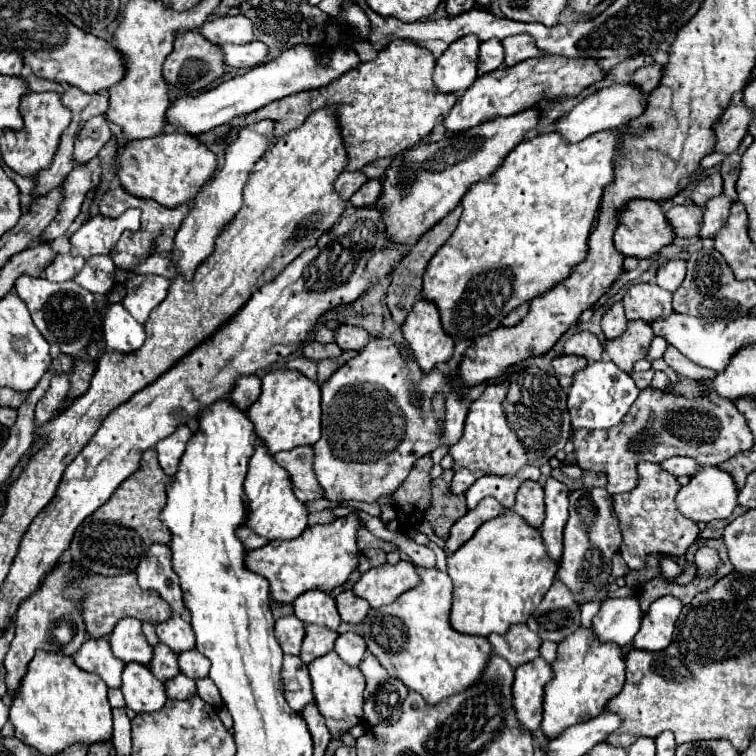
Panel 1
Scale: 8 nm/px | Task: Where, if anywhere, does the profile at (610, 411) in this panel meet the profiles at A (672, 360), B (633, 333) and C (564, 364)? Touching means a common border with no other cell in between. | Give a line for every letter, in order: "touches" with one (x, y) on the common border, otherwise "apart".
A: apart
B: touches (617, 365)
C: touches (575, 373)

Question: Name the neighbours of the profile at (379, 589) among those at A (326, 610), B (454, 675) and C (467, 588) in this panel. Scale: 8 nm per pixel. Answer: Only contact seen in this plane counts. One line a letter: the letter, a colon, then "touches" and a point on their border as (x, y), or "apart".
A: apart
B: touches (403, 592)
C: apart

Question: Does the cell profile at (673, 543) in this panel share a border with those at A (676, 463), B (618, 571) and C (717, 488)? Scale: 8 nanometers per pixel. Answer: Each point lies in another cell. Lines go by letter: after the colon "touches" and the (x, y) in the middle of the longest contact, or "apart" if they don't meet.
A: touches (668, 471)
B: touches (624, 560)
C: touches (679, 508)

